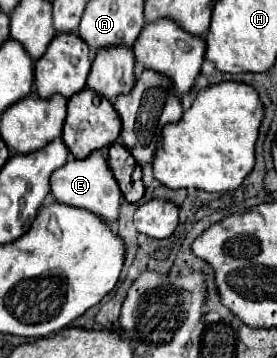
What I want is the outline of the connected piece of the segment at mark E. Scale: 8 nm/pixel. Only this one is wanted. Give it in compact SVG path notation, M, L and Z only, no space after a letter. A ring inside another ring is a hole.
M94 151L90 157L76 161L68 159L64 167L60 167L52 177L50 177L50 191L58 203L66 203L70 207L80 207L86 209L98 217L102 217L108 225L118 221L118 209L122 201L122 191L114 183L114 177L106 165L106 157L102 151Z

